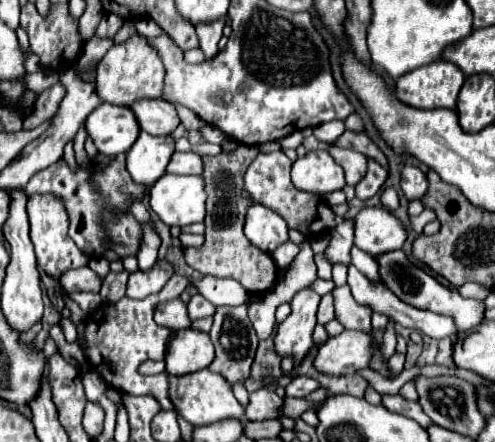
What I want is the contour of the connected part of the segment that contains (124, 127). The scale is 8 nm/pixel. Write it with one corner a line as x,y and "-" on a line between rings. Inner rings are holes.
106,102
86,118
84,126
98,152
104,156
124,154
140,132
130,108
110,106

